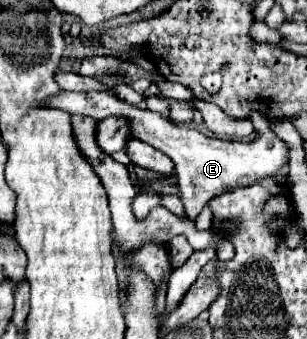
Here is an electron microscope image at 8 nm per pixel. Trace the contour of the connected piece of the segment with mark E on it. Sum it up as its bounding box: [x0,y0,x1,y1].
[49,91,291,221]

